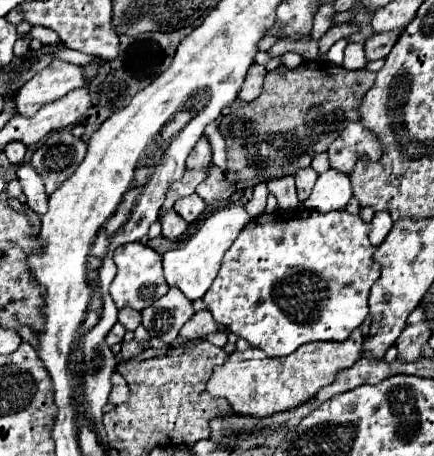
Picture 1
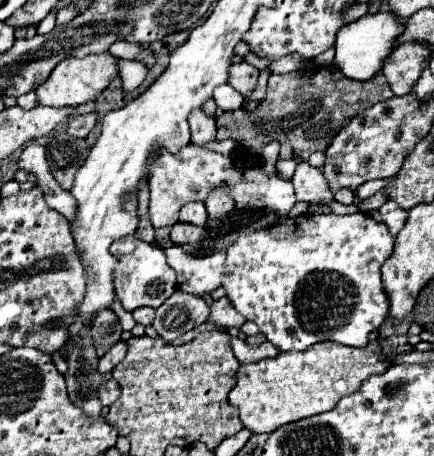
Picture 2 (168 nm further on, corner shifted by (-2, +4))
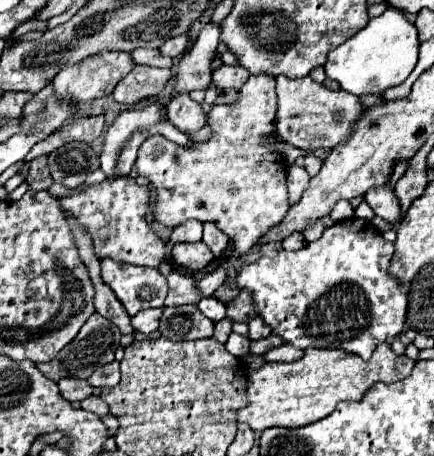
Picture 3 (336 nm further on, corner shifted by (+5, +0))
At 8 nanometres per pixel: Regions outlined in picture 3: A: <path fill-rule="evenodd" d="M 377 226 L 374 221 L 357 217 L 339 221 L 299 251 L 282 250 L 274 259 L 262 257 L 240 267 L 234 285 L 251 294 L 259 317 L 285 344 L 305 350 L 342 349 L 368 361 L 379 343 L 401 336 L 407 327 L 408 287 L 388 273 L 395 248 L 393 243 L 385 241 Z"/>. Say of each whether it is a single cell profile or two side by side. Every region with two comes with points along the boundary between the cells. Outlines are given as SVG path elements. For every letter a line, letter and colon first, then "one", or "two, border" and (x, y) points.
A: one

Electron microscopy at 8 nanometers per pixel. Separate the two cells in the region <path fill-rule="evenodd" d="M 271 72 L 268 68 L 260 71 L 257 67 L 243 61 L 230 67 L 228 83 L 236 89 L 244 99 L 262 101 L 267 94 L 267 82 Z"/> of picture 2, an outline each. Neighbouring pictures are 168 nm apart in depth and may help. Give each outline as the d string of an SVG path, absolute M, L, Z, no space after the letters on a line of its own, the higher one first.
M243 61L230 67L230 78L228 83L236 89L244 99L247 99L255 91L255 85L260 75L260 69Z
M268 68L265 70L260 71L260 75L257 80L257 85L255 85L255 91L251 93L249 97L247 97L248 100L254 100L254 101L262 101L265 98L265 95L267 94L267 82L269 81L269 76L271 75L271 72Z

